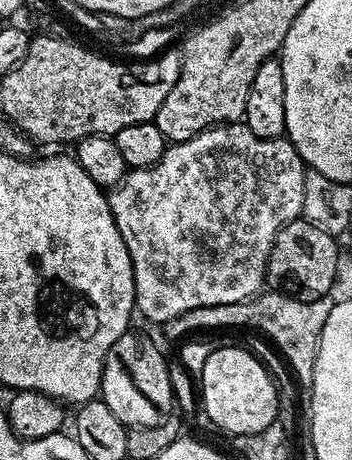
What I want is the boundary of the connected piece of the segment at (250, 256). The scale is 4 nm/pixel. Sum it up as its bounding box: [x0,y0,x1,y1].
[108,122,307,326]

